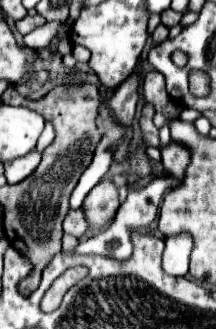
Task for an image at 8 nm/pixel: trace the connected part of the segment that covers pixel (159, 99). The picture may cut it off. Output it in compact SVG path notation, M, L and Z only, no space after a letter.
M156 70L148 72L142 80L142 90L144 90L146 102L150 102L158 112L166 112L166 108L170 106L170 96L166 92L164 76L160 72Z

